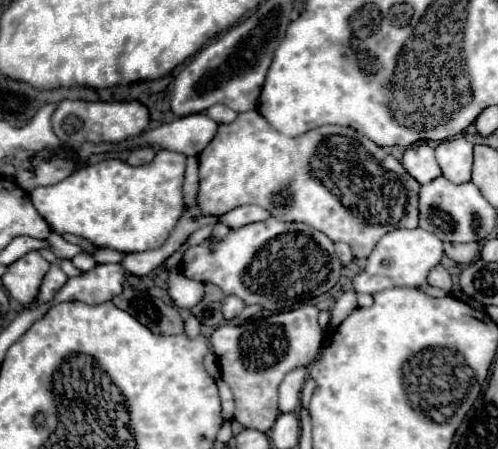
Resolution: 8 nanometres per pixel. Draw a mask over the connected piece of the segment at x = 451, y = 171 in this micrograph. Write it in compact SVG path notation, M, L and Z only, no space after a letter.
M455 137L451 141L443 141L435 149L437 163L453 185L463 185L463 181L471 181L471 165L473 165L473 143L465 137Z

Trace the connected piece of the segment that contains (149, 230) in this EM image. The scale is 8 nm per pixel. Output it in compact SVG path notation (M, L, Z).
M159 149L151 163L133 167L121 159L105 159L51 185L35 187L29 197L37 213L57 235L77 235L99 249L137 253L159 249L171 235L183 209L183 153Z

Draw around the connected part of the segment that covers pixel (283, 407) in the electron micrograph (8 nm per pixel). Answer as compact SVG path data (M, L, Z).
M299 365L299 369L291 369L291 373L287 373L287 377L283 379L283 383L279 387L279 411L283 411L283 413L295 411L299 397L301 397L305 377L307 377L305 365Z

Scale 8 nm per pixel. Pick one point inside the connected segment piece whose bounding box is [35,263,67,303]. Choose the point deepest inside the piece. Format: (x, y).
(55, 279)

